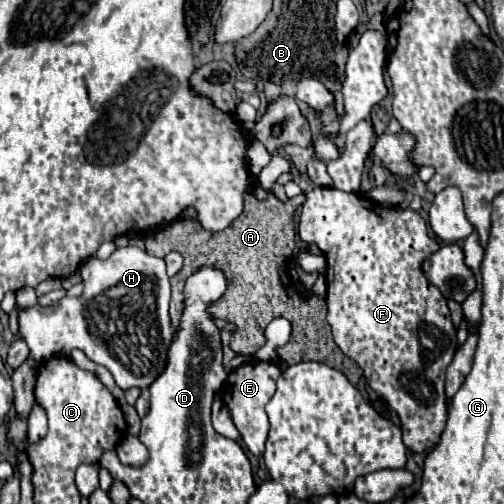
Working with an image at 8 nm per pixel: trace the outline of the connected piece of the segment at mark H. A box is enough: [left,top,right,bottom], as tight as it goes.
[19,246,175,390]

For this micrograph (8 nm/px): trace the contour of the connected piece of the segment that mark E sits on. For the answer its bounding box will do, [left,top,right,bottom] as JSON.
[223,362,279,456]

